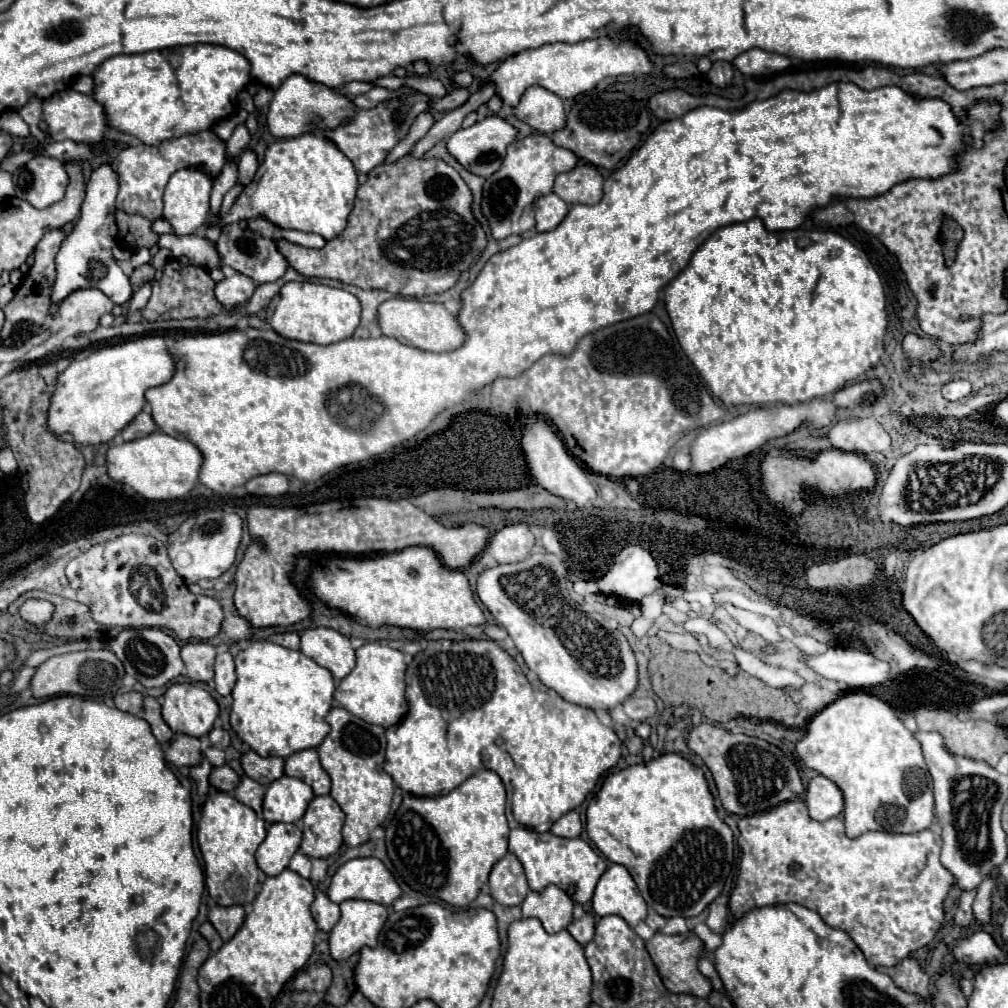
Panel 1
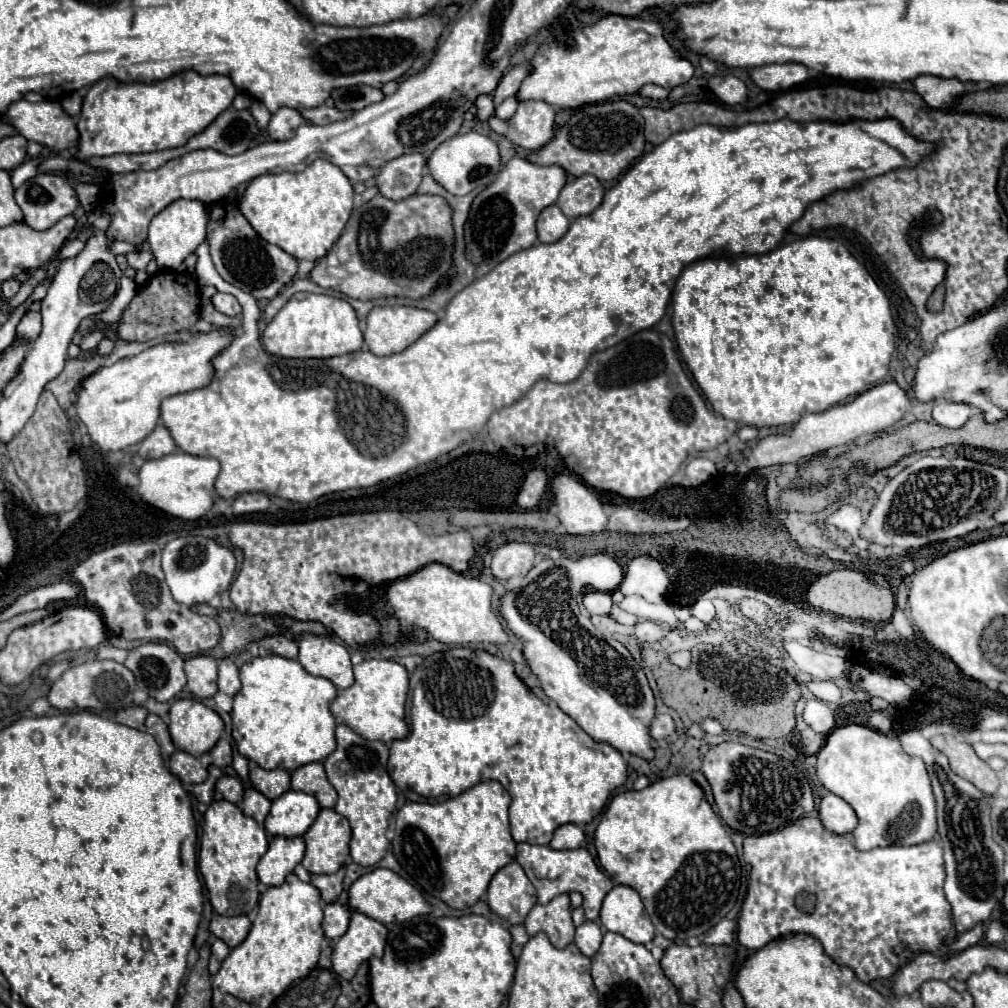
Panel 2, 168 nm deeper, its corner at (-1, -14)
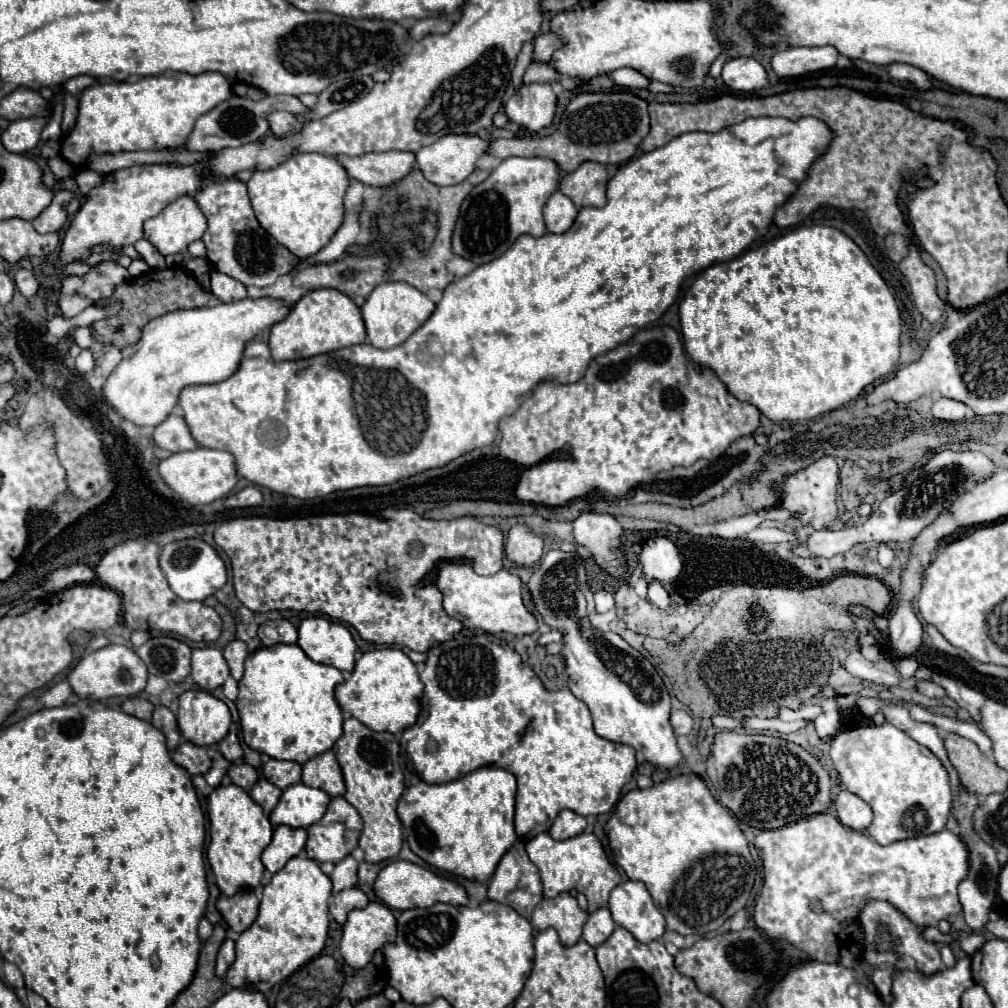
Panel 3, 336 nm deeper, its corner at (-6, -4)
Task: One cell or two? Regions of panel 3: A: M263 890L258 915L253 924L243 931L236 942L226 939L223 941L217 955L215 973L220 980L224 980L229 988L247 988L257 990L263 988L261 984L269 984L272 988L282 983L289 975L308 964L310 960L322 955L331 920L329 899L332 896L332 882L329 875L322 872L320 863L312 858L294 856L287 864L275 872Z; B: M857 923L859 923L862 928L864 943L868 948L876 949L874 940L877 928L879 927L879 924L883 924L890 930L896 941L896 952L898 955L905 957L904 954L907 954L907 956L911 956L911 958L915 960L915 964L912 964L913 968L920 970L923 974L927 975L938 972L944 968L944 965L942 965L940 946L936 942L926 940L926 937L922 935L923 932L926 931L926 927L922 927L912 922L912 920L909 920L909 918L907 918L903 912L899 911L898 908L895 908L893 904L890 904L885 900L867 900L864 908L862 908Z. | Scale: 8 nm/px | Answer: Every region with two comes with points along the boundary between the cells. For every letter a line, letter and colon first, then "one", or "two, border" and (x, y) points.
A: two, border (234, 942), (235, 958), (226, 969), (224, 979)
B: one

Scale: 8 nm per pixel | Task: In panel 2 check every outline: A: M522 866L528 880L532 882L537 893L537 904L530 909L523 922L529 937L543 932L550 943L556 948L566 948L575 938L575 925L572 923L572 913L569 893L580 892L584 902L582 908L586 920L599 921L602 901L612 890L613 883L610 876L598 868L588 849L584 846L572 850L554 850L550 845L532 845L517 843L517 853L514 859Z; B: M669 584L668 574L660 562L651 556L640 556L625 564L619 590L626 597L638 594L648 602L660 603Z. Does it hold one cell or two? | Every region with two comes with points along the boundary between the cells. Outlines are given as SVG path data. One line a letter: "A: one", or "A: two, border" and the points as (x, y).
A: two, border (568, 893), (560, 893), (545, 904), (537, 904)
B: one

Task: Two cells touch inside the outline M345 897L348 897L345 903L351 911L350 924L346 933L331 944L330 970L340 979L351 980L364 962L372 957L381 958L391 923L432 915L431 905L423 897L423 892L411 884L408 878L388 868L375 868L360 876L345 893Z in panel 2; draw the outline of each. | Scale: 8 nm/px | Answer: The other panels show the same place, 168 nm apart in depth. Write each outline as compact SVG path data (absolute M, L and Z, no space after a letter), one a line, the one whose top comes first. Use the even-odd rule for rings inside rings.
M375 868L360 876L345 893L345 900L350 911L360 912L378 920L387 926L391 923L400 923L417 916L432 915L431 905L423 897L423 892L411 884L408 878L400 876L388 868Z
M351 911L350 924L346 933L331 944L330 970L340 979L351 980L364 962L372 957L381 958L385 950L389 927L365 914Z

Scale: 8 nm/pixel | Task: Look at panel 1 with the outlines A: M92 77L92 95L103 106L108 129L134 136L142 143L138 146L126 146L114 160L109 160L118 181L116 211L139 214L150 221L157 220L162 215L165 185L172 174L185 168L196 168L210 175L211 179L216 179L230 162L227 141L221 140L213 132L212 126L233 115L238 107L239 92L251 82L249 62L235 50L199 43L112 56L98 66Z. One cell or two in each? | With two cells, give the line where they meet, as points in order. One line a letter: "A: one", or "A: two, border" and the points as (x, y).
A: two, border (211, 129), (208, 128), (194, 133), (163, 139), (155, 145), (142, 143)

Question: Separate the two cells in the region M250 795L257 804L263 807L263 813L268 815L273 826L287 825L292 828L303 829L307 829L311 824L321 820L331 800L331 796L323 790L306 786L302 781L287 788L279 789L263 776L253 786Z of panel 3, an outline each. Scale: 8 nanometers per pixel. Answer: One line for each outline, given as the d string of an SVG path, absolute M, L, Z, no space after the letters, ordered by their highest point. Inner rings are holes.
M263 776L258 779L253 789L250 791L251 798L263 807L263 813L270 815L271 811L279 803L280 796L282 796L282 789L277 788L271 784L270 780Z
M300 781L282 789L279 803L268 818L273 826L287 825L307 829L311 824L321 820L330 800L331 796L323 790L306 786Z

